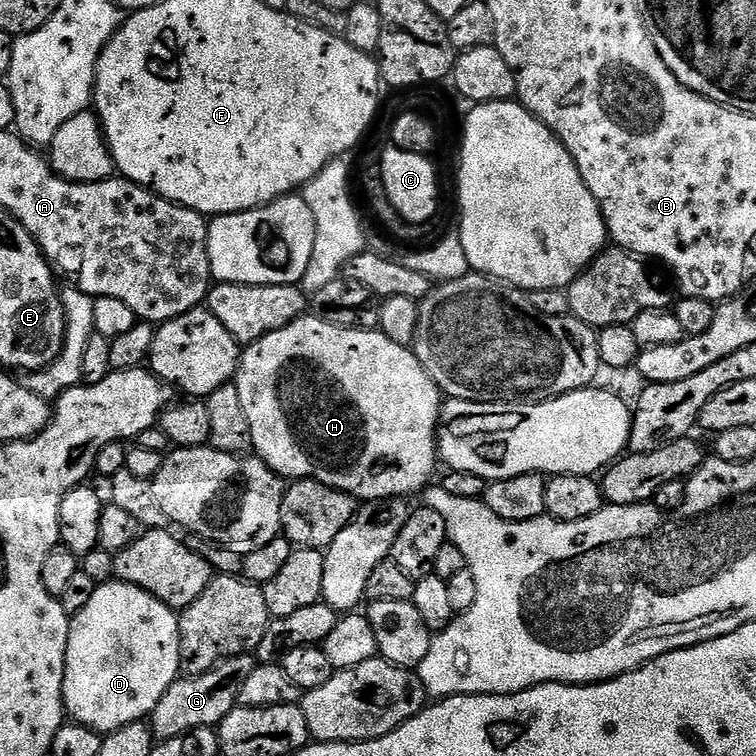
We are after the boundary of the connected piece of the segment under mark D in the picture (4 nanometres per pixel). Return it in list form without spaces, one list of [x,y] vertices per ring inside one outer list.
[[[123,582],[102,584],[94,590],[94,598],[90,598],[87,606],[82,606],[82,610],[78,610],[78,614],[71,617],[68,625],[66,662],[64,663],[64,707],[67,715],[75,723],[92,728],[95,732],[107,734],[117,732],[127,724],[143,721],[145,718],[151,717],[154,706],[158,706],[162,694],[166,694],[166,690],[170,690],[170,686],[180,675],[180,617],[173,609],[167,608],[161,600],[154,598],[154,594],[150,594],[133,584]]]

